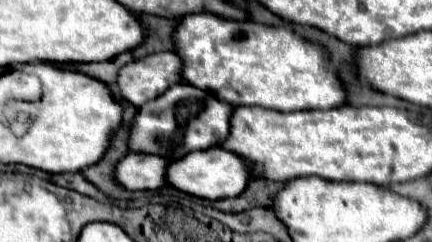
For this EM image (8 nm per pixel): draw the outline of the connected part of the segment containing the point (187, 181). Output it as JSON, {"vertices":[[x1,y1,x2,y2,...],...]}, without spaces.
{"vertices":[[207,148,207,150,195,150,179,160,171,160,167,170,167,184,173,186,179,192,205,198,205,200,221,200,221,198,233,198,243,192,249,180,253,180,251,172,247,172,247,164,243,160,237,160,235,154,225,152,223,148]]}

